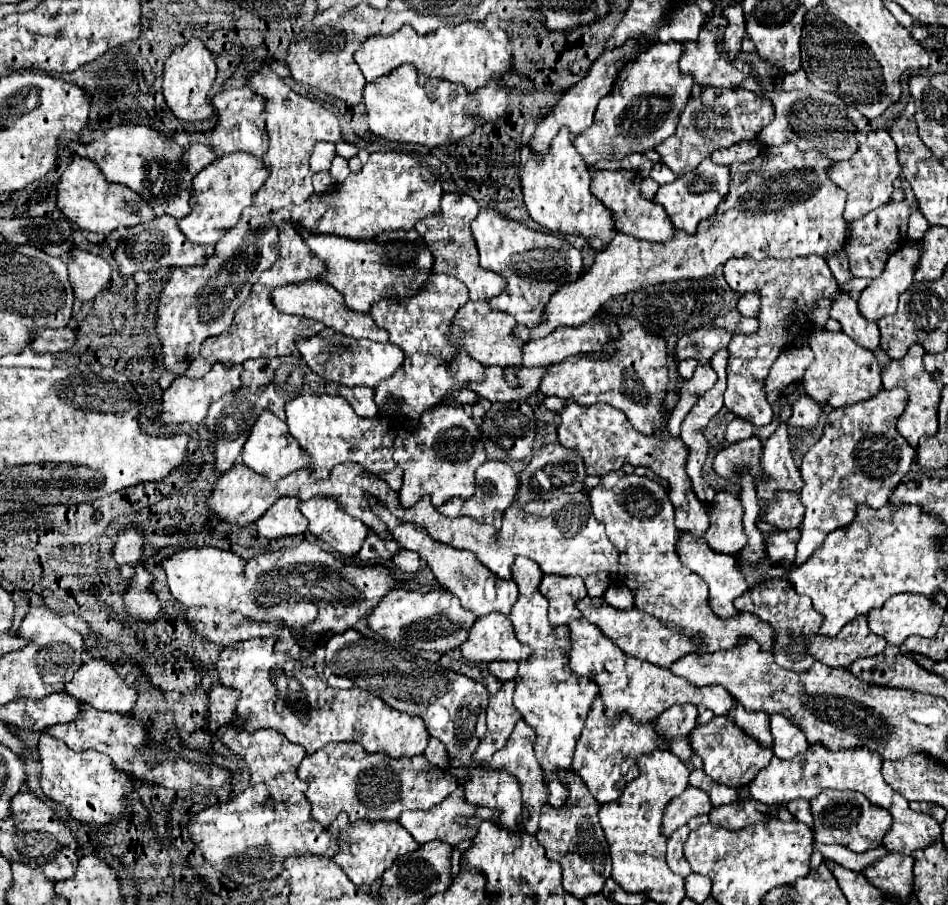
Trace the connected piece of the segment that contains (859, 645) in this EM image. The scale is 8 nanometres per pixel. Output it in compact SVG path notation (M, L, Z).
M767 581L761 583L749 591L745 591L741 597L735 599L737 611L753 613L761 621L769 623L775 631L775 643L773 643L773 657L779 667L791 669L791 671L807 671L815 661L825 663L827 667L841 667L847 669L853 661L861 657L877 655L885 649L887 641L883 637L871 635L867 627L867 617L855 617L851 621L851 627L843 627L835 637L823 637L819 633L819 625L823 623L823 617L815 613L811 599L795 593L795 589L789 585L789 581Z

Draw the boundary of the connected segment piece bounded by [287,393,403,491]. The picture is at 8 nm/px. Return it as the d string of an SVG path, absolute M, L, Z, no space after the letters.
M301 395L287 403L289 433L299 441L305 453L311 455L311 469L317 479L327 479L331 469L339 463L359 463L377 477L385 479L393 491L401 489L403 471L393 461L393 441L397 429L387 415L361 419L351 405L339 395Z

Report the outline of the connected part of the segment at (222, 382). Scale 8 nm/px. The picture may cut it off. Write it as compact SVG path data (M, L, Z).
M213 365L213 369L201 377L201 379L189 379L189 377L177 377L169 389L163 393L163 413L159 417L161 423L201 423L207 415L207 409L213 401L221 399L225 393L237 391L241 385L241 371L243 365Z

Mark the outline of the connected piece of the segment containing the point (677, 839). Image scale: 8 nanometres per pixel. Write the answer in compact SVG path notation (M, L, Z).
M683 825L667 839L667 865L673 873L683 875L683 877L687 877L691 873L691 867L689 867L685 855L683 855L683 845L689 837L689 831L691 829L687 825Z

